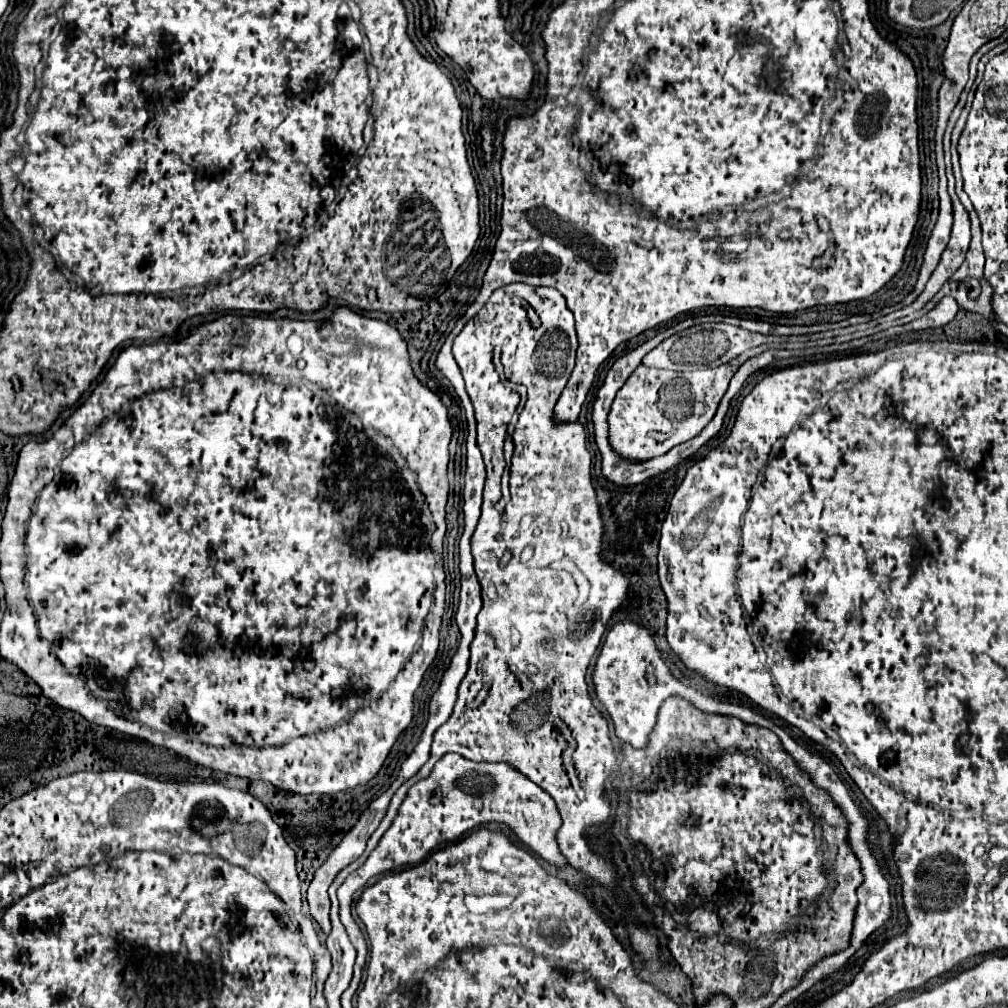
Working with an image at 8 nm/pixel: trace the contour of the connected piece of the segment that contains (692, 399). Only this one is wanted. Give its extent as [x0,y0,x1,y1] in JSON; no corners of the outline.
[608,351,754,461]

